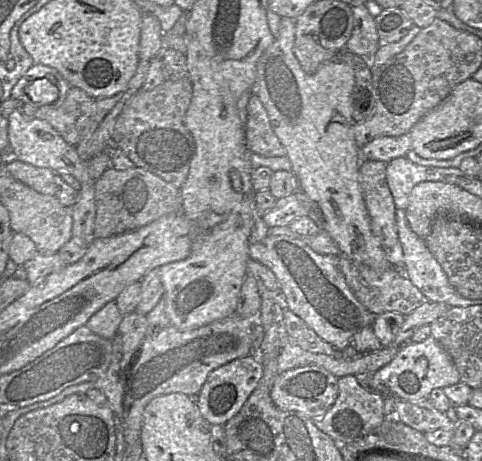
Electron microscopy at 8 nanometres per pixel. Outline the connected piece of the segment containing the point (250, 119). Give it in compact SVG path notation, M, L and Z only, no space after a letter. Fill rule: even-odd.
M253 92L250 93L248 100L247 119L244 126L249 152L266 158L286 155L284 147L271 127L266 109Z

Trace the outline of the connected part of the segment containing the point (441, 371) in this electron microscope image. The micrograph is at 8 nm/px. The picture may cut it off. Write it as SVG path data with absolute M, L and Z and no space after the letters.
M432 336L419 343L409 342L401 346L391 362L371 375L372 390L381 390L409 402L427 399L432 390L443 389L459 382L460 374L452 357Z

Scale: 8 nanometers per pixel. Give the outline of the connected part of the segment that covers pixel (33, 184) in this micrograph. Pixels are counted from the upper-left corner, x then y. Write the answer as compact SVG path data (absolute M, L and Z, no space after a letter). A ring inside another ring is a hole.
M16 159L4 163L4 168L16 180L35 191L46 195L56 194L56 176L59 174L51 169L35 167Z

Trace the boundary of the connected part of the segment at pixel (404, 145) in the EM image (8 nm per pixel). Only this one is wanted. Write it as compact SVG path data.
M409 132L401 136L377 137L361 148L361 162L365 160L388 163L399 157L405 157L412 150Z

